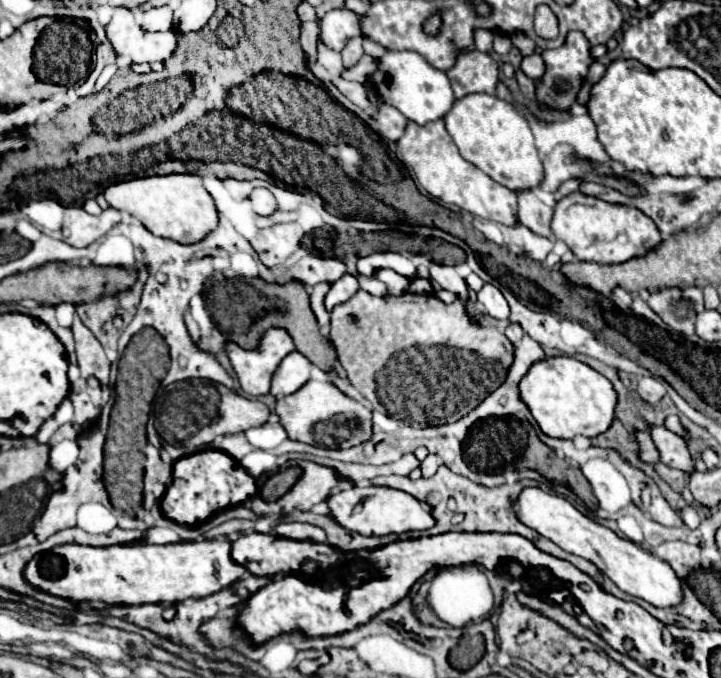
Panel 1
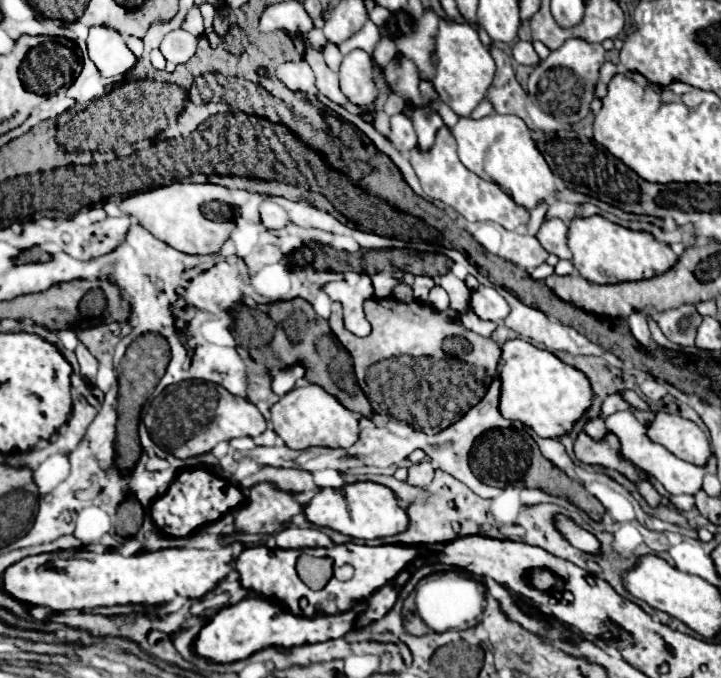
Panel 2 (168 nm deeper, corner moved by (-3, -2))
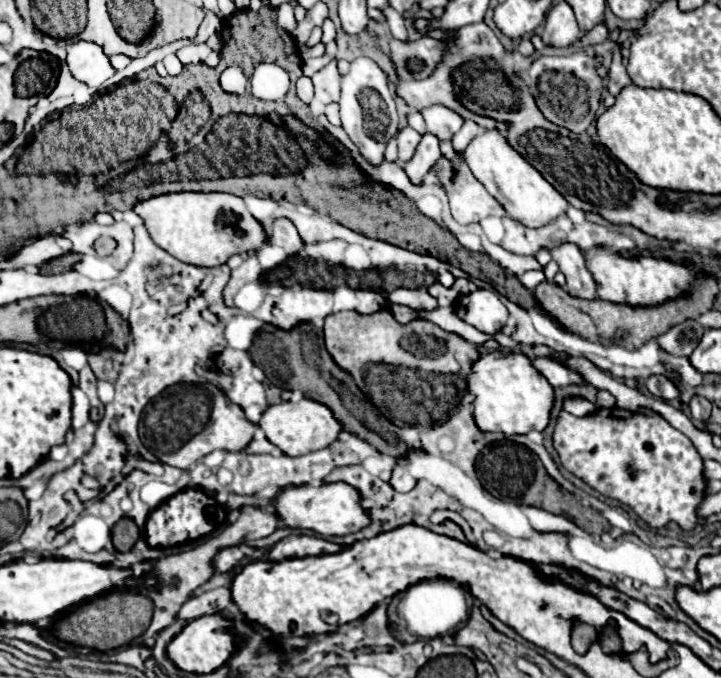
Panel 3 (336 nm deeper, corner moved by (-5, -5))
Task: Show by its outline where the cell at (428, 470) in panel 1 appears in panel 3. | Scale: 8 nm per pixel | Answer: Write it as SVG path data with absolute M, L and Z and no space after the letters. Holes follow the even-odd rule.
M395 465L391 469L391 479L389 479L389 485L395 489L395 491L411 491L415 487L415 479L407 473L405 467L401 465Z

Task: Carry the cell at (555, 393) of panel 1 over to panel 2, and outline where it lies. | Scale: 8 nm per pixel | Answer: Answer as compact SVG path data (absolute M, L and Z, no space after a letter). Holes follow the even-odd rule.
M515 338L515 340L509 340L509 342L503 344L503 356L501 356L501 358L503 358L505 366L501 366L501 402L499 402L499 410L501 410L501 414L503 414L505 418L509 418L509 420L519 420L519 422L531 426L541 438L561 438L561 436L569 434L569 432L573 430L573 426L575 426L575 424L585 416L585 412L591 408L591 404L593 404L593 388L591 388L591 380L587 378L587 374L583 374L579 368L575 368L575 366L563 362L563 360L558 359L547 350L539 350L539 348L535 348L533 344L525 342L525 340L521 340L521 338Z

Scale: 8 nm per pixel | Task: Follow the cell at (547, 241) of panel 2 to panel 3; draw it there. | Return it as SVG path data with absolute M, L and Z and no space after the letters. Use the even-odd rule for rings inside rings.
M569 243L557 245L555 249L551 249L551 255L557 261L559 271L567 279L565 289L569 295L579 299L597 299L595 279L585 265L583 253L575 245L569 245Z

